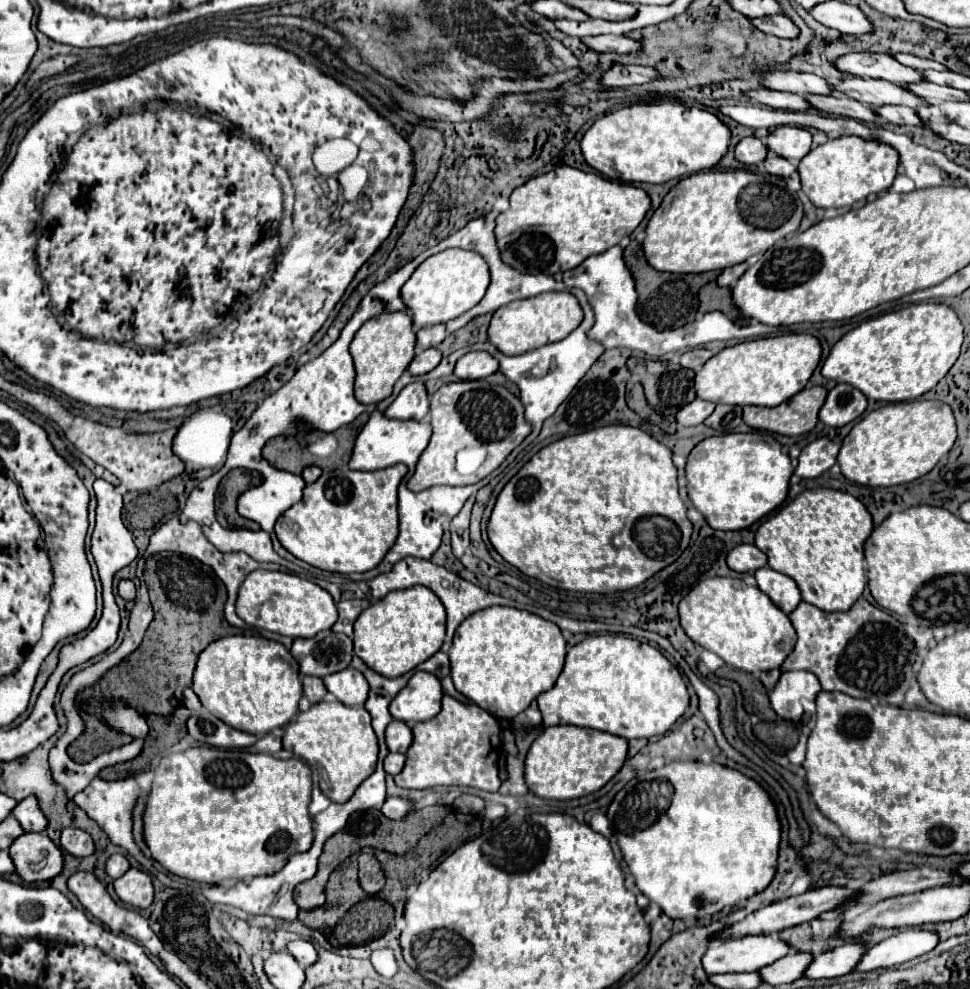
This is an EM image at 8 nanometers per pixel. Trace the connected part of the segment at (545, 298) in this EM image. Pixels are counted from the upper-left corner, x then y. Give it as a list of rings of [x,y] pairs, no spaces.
[[[569,291],[541,293],[537,297],[513,301],[497,309],[489,325],[489,341],[505,355],[527,353],[551,341],[565,339],[571,331],[575,331],[575,327],[579,327],[581,321],[583,321],[583,311],[575,295],[571,295]]]

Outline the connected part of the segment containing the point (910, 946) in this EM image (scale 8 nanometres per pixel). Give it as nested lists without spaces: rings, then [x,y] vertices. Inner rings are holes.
[[[907,929],[891,935],[889,939],[871,947],[855,971],[873,971],[873,969],[887,969],[893,965],[907,963],[915,957],[921,957],[933,951],[939,943],[937,931],[925,929]]]

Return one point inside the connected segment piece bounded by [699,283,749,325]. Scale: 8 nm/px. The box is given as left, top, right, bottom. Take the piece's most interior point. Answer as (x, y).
(713, 298)

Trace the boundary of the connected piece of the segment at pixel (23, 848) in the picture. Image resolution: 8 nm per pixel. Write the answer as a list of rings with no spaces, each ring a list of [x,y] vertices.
[[[25,833],[9,849],[25,883],[47,883],[63,871],[63,853],[45,833]]]

